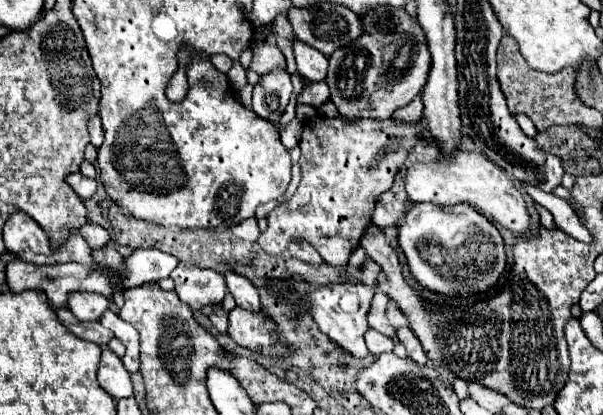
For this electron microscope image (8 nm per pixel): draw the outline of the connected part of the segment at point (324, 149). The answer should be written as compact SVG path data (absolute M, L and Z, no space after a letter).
M314 118L310 124L304 126L302 138L300 138L300 168L302 168L302 180L298 184L296 194L286 200L284 204L278 204L268 214L268 228L258 238L258 244L272 256L286 254L290 240L306 240L310 242L318 254L328 262L330 266L344 266L348 264L350 252L358 246L366 226L372 220L374 202L376 198L386 192L396 172L402 168L408 152L412 150L412 144L416 144L416 138L424 134L420 124L404 124L396 120L348 120L348 118Z

